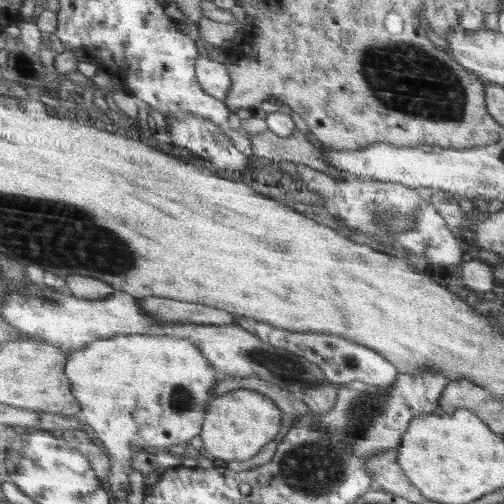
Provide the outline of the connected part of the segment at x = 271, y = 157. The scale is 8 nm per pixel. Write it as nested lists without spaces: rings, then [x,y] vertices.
[[[297,128],[287,137],[276,136],[270,131],[247,134],[247,137],[253,153],[263,161],[302,163],[338,180],[348,178],[344,172],[327,164],[323,159],[323,153]]]

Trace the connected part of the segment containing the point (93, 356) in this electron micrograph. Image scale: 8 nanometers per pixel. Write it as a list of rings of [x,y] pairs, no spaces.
[[[148,334],[118,335],[97,340],[84,350],[71,354],[66,363],[66,374],[74,385],[76,398],[82,403],[84,420],[96,432],[97,440],[108,449],[112,464],[108,479],[109,494],[114,500],[122,500],[132,494],[130,474],[136,471],[134,458],[144,447],[175,447],[201,436],[209,414],[209,404],[216,399],[213,398],[214,387],[221,379],[217,368],[193,340]]]

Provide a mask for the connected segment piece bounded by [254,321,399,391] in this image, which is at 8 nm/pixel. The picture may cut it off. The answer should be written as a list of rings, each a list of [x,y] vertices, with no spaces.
[[[256,321],[254,332],[256,332],[256,336],[268,344],[276,348],[285,348],[290,352],[296,352],[302,358],[309,360],[320,369],[328,383],[337,386],[352,381],[362,381],[384,391],[390,391],[391,384],[399,375],[397,368],[379,352],[357,342],[344,340],[338,335],[315,332],[293,333],[260,321]]]

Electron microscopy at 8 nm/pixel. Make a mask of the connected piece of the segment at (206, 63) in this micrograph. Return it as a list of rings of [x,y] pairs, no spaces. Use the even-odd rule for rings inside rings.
[[[208,56],[202,57],[202,60],[197,60],[197,75],[207,93],[226,100],[232,88],[232,75],[223,62]]]

